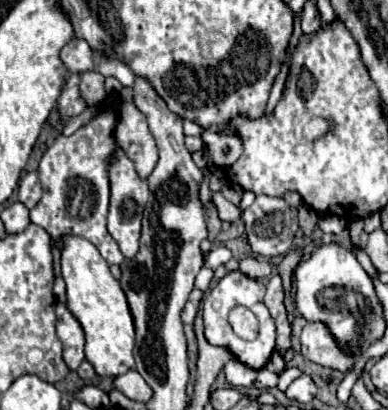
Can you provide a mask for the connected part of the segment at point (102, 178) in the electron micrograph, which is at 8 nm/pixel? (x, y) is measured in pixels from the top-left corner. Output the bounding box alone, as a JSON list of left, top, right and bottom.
[30,95,124,265]

